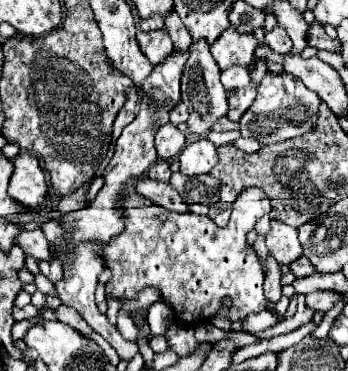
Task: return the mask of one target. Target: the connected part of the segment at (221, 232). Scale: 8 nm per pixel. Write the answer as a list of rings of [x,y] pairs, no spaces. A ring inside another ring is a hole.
[[[246,188],[236,198],[226,228],[218,228],[208,216],[168,212],[132,190],[124,196],[122,206],[126,230],[104,248],[106,266],[112,270],[112,280],[106,284],[108,300],[116,298],[126,304],[138,292],[154,288],[160,292],[160,300],[174,310],[176,318],[190,324],[210,318],[242,320],[252,312],[266,310],[262,264],[256,250],[246,244],[246,234],[256,226],[258,218],[272,210],[264,190]],[[224,296],[232,298],[232,308],[222,308]]]

